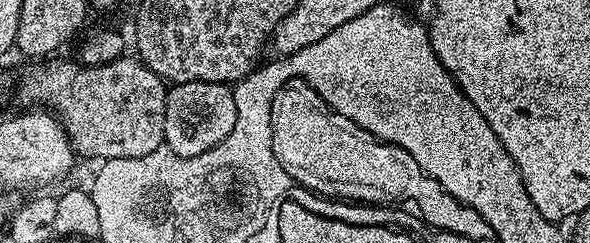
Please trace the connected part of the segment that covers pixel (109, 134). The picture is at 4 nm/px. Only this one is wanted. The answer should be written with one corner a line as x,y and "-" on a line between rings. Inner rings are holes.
124,56
100,66
85,66
75,60
50,62
32,65
35,67
19,86
19,98
31,104
45,104
62,124
80,159
149,156
149,152
164,145
169,86
138,57

